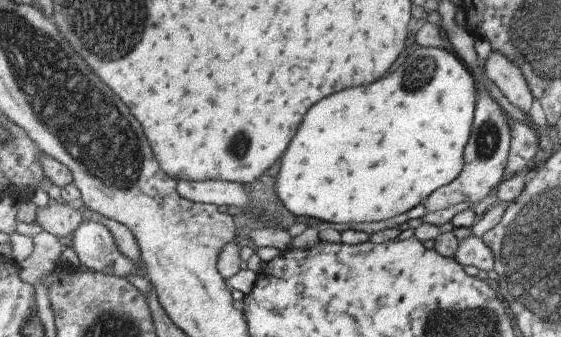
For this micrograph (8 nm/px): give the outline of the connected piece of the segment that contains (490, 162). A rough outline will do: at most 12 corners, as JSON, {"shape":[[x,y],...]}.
{"shape":[[478,90],[464,166],[426,213],[480,203],[503,179],[512,129]]}

